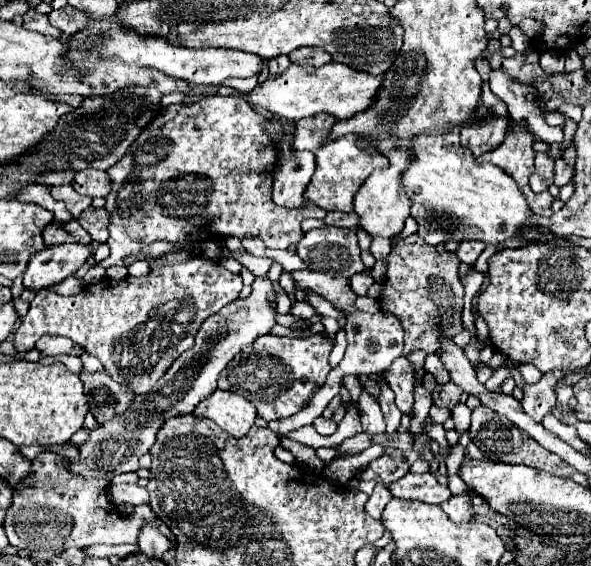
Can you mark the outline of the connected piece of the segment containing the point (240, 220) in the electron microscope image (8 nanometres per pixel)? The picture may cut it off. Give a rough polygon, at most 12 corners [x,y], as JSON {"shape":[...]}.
{"shape":[[238,97],[170,105],[108,169],[110,255],[260,237],[276,145]]}

